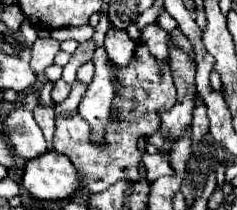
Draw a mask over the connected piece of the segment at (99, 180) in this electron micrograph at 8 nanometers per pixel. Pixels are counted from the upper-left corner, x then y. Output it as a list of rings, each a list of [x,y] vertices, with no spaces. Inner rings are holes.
[[[136,46],[134,50],[134,60],[130,66],[120,68],[118,78],[124,86],[124,92],[114,98],[114,108],[120,110],[120,122],[108,124],[106,128],[106,146],[100,150],[90,144],[90,126],[84,122],[80,114],[72,116],[58,116],[56,118],[56,132],[54,132],[54,150],[68,156],[70,162],[78,172],[82,172],[82,186],[84,190],[96,194],[112,186],[114,182],[122,178],[138,180],[138,164],[142,162],[140,152],[136,148],[136,140],[142,134],[154,134],[160,130],[160,120],[158,112],[160,110],[170,110],[176,102],[176,88],[172,82],[170,66],[168,64],[158,64],[154,56],[148,52],[146,46]],[[118,128],[118,132],[116,132]]]

